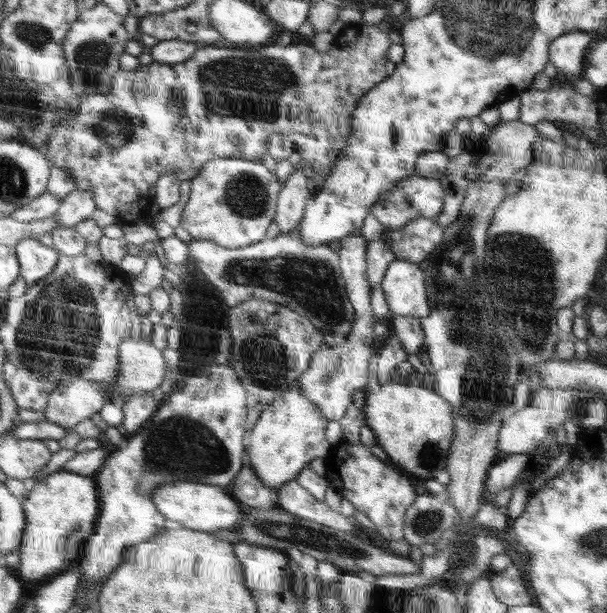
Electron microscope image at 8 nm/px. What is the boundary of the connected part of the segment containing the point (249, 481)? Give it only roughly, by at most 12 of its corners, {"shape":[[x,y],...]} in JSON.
{"shape":[[248,456],[232,495],[262,510],[278,506],[277,493],[258,478]]}

